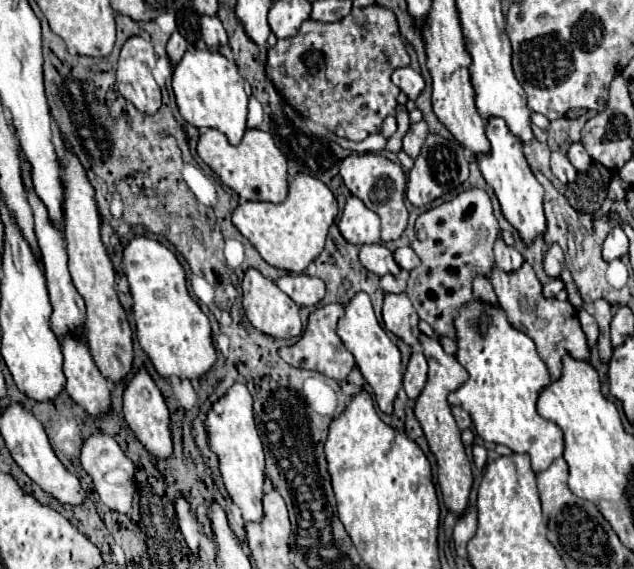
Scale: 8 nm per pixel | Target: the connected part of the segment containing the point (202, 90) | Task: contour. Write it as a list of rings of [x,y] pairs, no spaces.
[[[217,51],[185,53],[173,71],[173,91],[181,117],[197,129],[217,129],[229,143],[241,143],[247,131],[247,93],[237,65]]]

